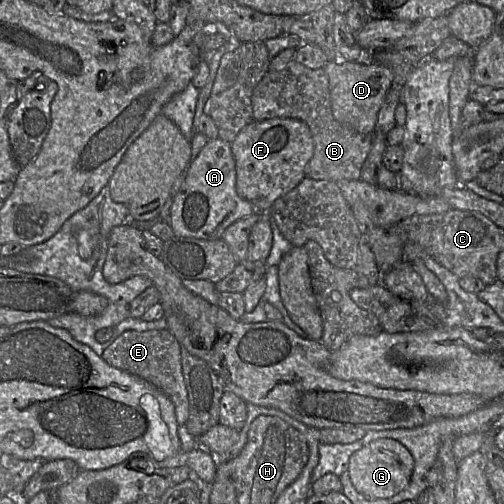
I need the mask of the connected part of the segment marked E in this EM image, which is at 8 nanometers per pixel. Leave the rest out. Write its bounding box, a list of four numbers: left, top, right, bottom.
[101,329,189,425]

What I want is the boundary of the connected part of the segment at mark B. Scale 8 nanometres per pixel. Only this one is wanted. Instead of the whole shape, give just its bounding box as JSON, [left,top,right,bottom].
[251,59,372,181]

